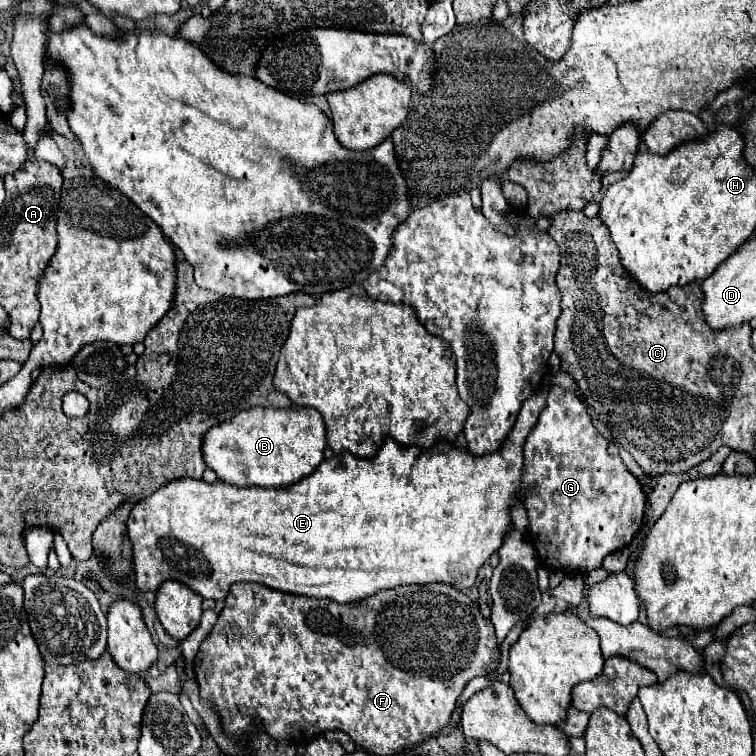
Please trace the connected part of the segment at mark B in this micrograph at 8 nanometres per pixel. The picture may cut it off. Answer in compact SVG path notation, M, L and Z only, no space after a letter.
M296 406L286 410L250 408L238 412L228 422L212 426L212 430L208 430L208 434L204 436L202 454L204 454L204 464L216 472L220 482L240 486L240 488L250 488L250 486L284 488L294 482L300 482L304 476L316 470L316 466L324 460L324 446L326 446L326 428L324 428L322 414L318 410L296 408Z

